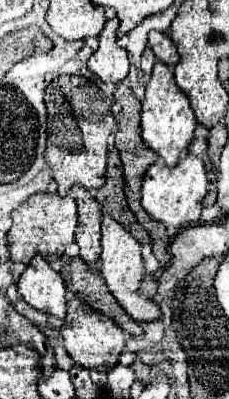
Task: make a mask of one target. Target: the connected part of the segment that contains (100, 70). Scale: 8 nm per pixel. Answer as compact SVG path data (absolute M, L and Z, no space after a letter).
M115 40L101 42L99 50L89 58L87 68L105 84L119 84L129 74L129 60L125 50Z

